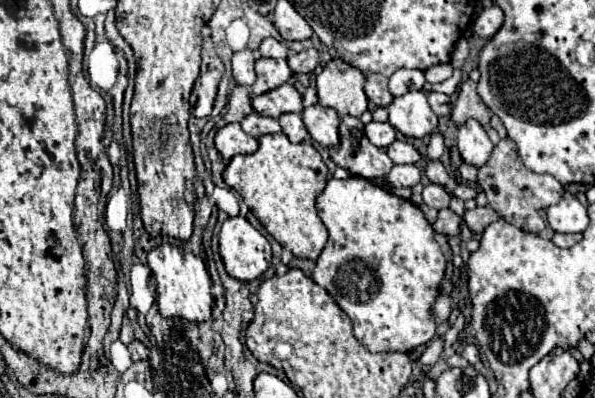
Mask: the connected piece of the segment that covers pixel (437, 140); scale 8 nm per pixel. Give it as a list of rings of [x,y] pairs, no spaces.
[[[435,131],[435,133],[431,135],[429,145],[427,145],[427,157],[429,157],[431,161],[437,161],[437,159],[443,155],[443,151],[445,151],[445,145],[443,145],[443,135],[441,135],[439,131]]]

